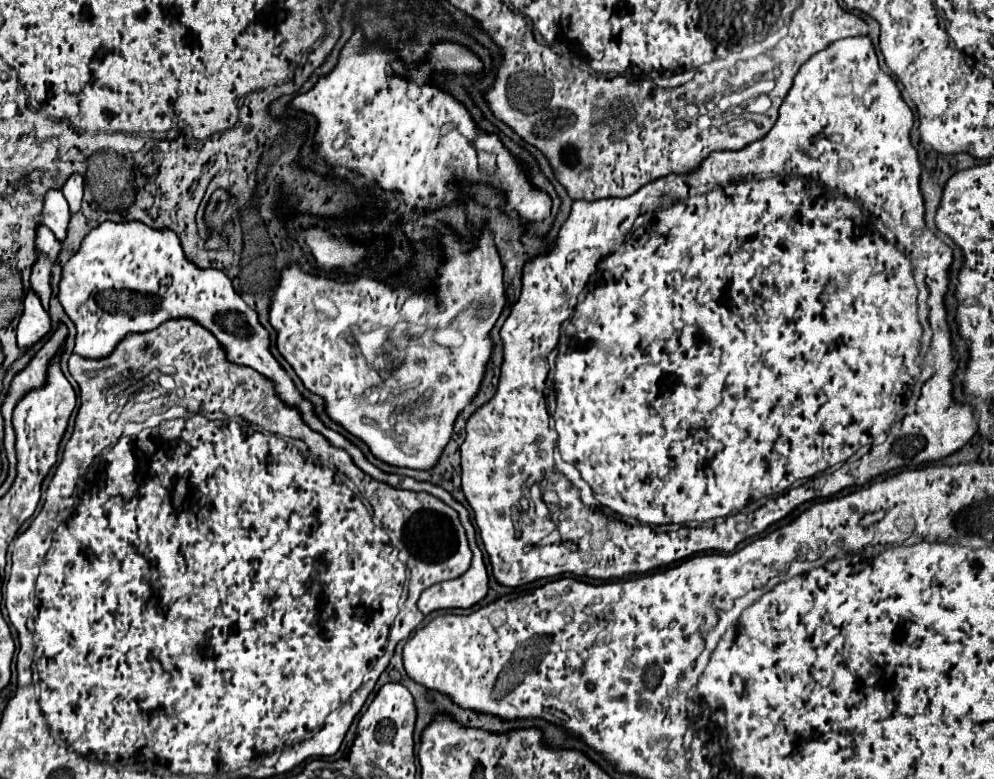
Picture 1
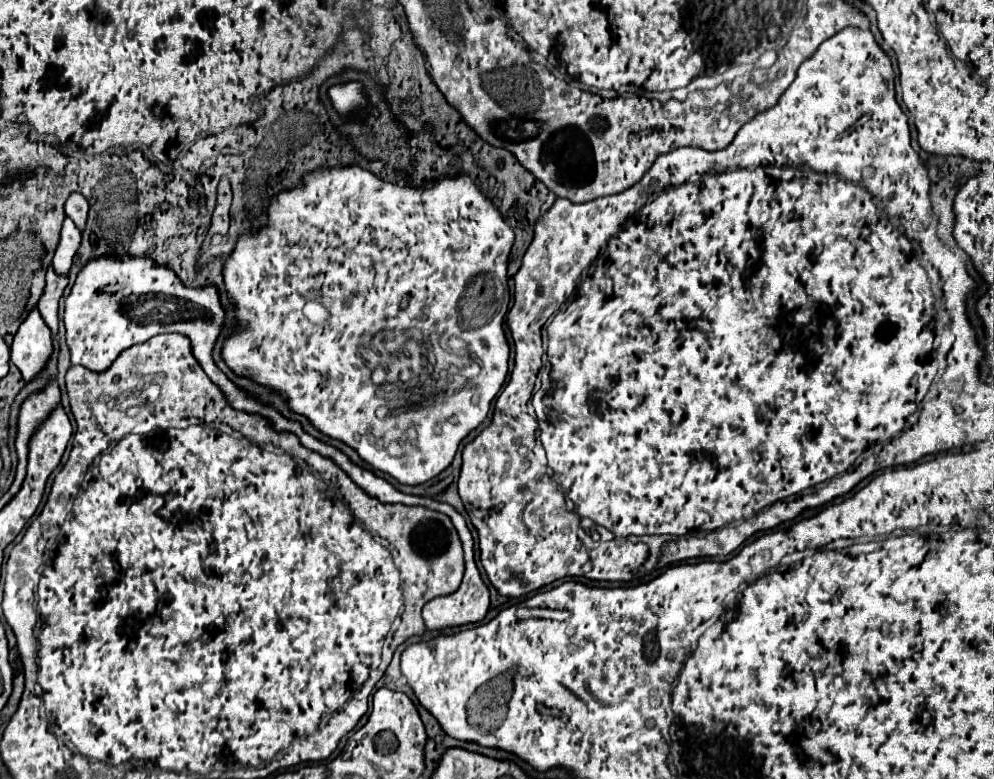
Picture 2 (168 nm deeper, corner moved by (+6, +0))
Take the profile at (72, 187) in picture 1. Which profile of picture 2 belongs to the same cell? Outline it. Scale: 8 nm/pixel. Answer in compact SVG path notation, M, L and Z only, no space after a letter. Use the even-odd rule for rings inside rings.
M71 194L67 204L65 204L65 212L67 216L77 224L79 230L85 230L85 222L87 222L87 212L89 212L89 202L81 196L81 194Z

